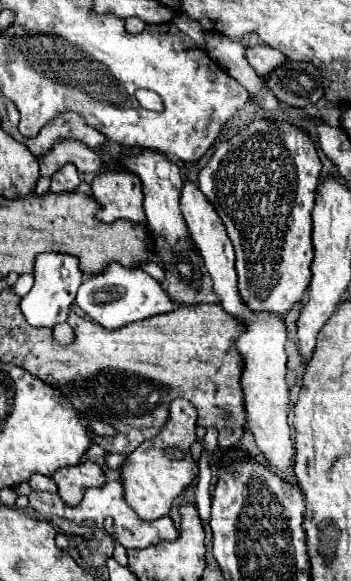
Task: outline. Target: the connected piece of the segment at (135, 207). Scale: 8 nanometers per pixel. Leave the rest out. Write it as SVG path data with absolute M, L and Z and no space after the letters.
M128 170L104 172L92 180L92 196L102 210L96 210L96 218L102 222L130 220L146 226L142 208L142 182Z

